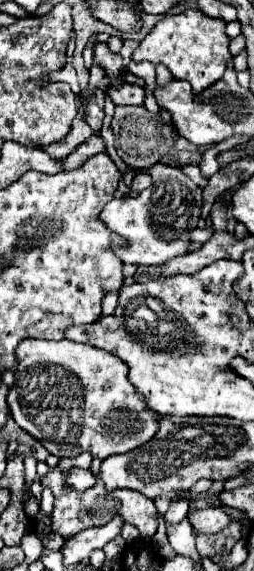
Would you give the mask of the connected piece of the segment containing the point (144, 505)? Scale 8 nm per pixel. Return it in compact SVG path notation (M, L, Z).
M59 468L51 470L45 478L41 478L41 484L49 486L55 494L55 508L53 508L53 514L51 514L51 528L53 528L53 532L61 534L63 538L69 538L69 536L73 536L73 534L77 534L85 528L91 528L91 526L101 526L117 514L121 514L125 518L125 522L139 528L143 542L151 542L155 532L157 532L157 524L159 524L157 508L155 508L153 500L145 498L141 492L135 492L135 490L109 492L109 490L105 490L105 486L101 482L97 482L93 488L89 488L85 492L79 492L75 488L65 488L67 482L65 482L65 476L61 474Z

